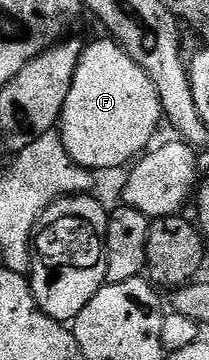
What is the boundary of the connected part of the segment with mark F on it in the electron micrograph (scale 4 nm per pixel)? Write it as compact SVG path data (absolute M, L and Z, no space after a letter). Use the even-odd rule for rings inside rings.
M108 37L95 40L90 47L88 44L88 46L82 50L81 56L79 57L79 65L75 69L75 81L71 81L71 93L67 93L67 101L63 105L63 113L61 114L61 121L59 124L59 134L70 159L72 159L74 163L78 163L81 167L88 167L89 170L94 173L109 171L112 167L121 167L124 163L127 163L127 165L132 164L134 160L153 143L151 142L153 134L156 133L157 126L159 126L160 123L163 123L163 112L161 109L161 102L159 101L159 93L155 89L151 77L147 77L145 70L143 70L118 43L114 43L113 40Z

